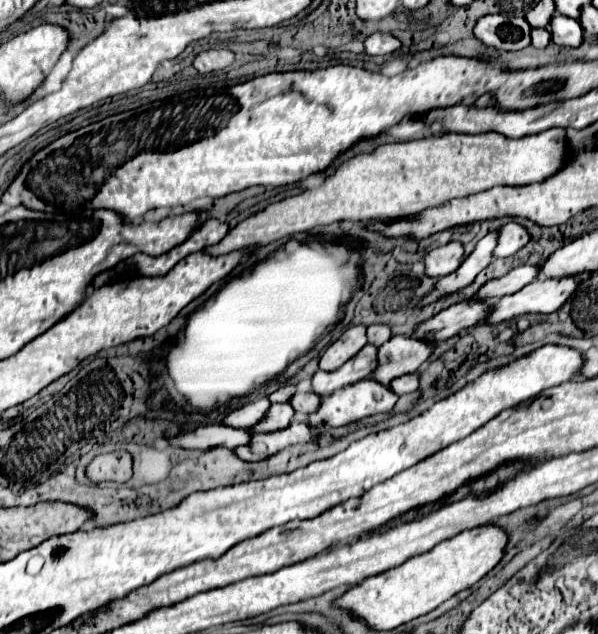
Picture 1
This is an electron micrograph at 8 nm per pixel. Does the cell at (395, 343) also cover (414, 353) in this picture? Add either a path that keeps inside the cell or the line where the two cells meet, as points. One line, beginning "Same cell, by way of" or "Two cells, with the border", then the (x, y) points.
Same cell, by way of (405, 347)

